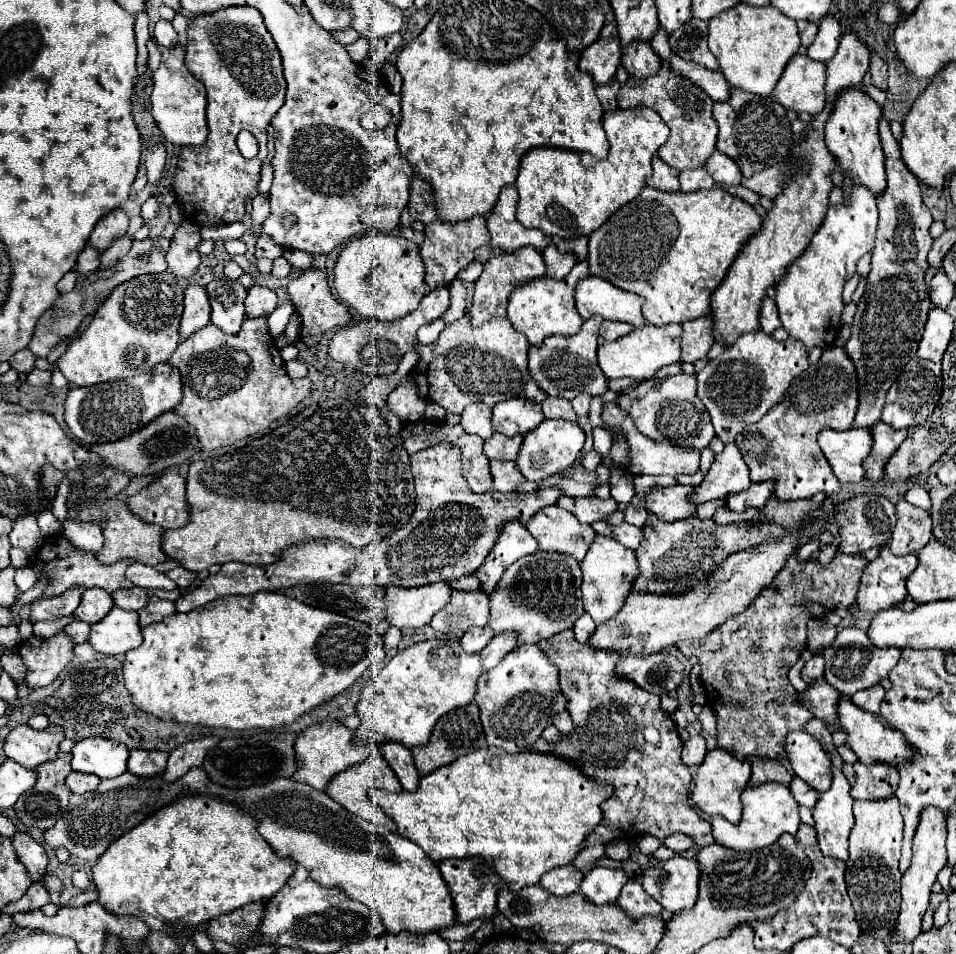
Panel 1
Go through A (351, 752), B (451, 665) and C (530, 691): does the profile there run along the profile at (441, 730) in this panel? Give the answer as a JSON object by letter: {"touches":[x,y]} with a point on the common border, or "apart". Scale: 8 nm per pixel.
{"A":"apart","B":{"touches":[436,722]},"C":{"touches":[481,723]}}

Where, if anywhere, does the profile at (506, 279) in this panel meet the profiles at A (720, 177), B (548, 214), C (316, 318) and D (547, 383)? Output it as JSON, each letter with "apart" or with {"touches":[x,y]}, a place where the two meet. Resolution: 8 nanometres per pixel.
{"A":"apart","B":"apart","C":"apart","D":"apart"}

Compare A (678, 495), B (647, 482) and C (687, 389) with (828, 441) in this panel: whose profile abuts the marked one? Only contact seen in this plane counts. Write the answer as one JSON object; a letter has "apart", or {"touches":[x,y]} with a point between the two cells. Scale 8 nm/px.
{"A":"apart","B":"apart","C":"apart"}

